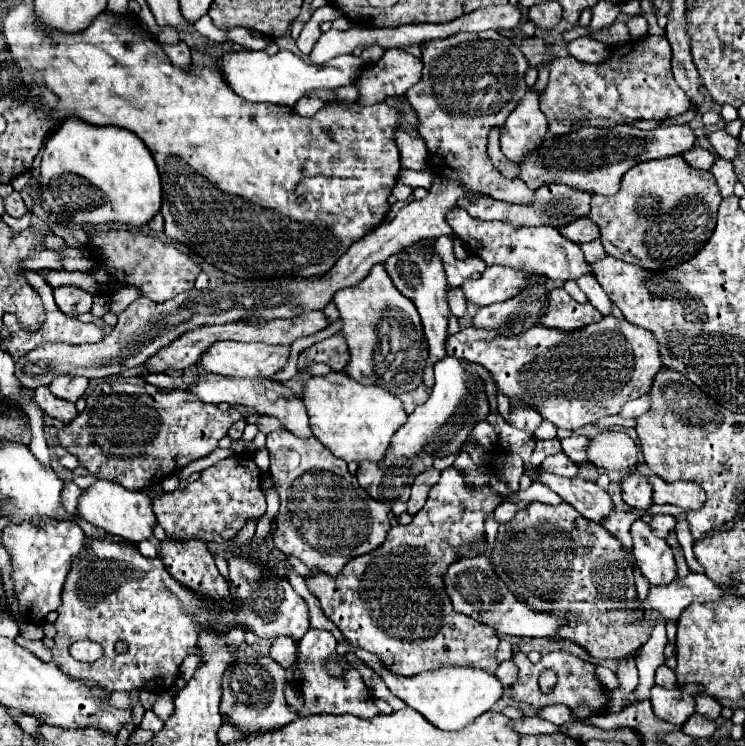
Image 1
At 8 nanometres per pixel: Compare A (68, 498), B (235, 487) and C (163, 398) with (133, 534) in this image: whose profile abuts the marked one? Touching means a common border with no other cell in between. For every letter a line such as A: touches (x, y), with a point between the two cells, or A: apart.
A: touches (77, 502)
B: touches (153, 511)
C: touches (120, 484)

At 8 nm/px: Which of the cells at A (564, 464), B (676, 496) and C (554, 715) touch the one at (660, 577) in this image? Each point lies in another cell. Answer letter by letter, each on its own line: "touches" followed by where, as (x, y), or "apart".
A: apart
B: apart
C: apart

